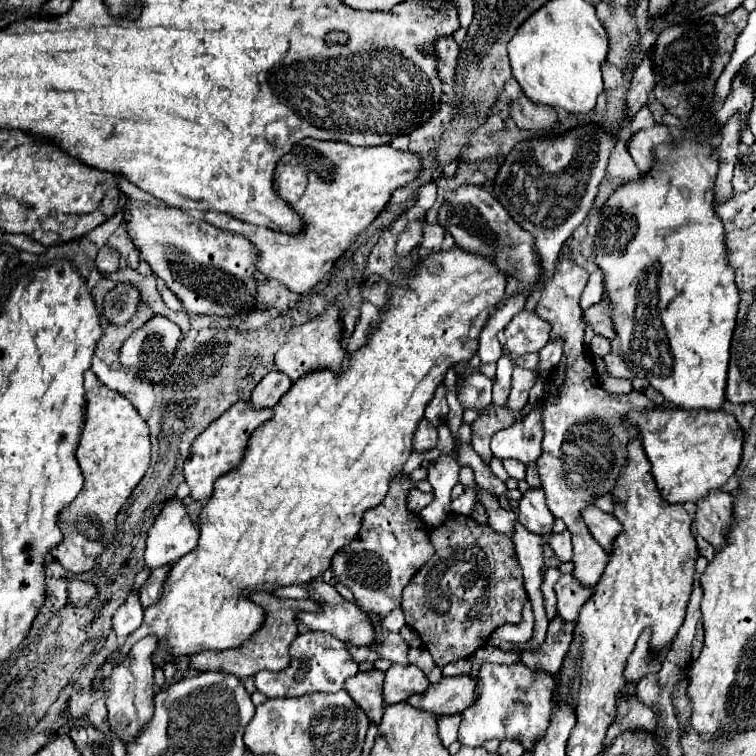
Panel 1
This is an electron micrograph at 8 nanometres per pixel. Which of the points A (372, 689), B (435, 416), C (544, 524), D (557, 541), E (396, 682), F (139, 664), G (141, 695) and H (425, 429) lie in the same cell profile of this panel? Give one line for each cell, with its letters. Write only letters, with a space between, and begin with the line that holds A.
A
B
C
D
E
F G
H

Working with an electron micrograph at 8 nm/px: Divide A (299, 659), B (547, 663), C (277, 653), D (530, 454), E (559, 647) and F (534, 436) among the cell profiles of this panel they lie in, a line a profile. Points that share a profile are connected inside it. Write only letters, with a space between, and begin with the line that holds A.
A
B E
C
D F

